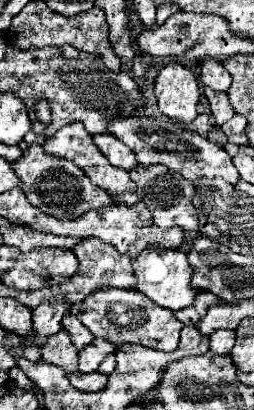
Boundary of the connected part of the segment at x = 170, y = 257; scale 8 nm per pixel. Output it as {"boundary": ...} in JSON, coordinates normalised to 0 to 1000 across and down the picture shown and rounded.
{"boundary":[[[575,605],[559,620],[543,620],[520,634],[520,654],[528,654],[528,673],[535,673],[535,707],[559,712],[567,722],[583,722],[606,741],[661,751],[677,761],[717,756],[732,746],[748,746],[780,717],[780,707],[756,707],[748,698],[748,678],[756,678],[756,654],[740,644],[732,615],[709,610],[606,610],[606,605]]]}

